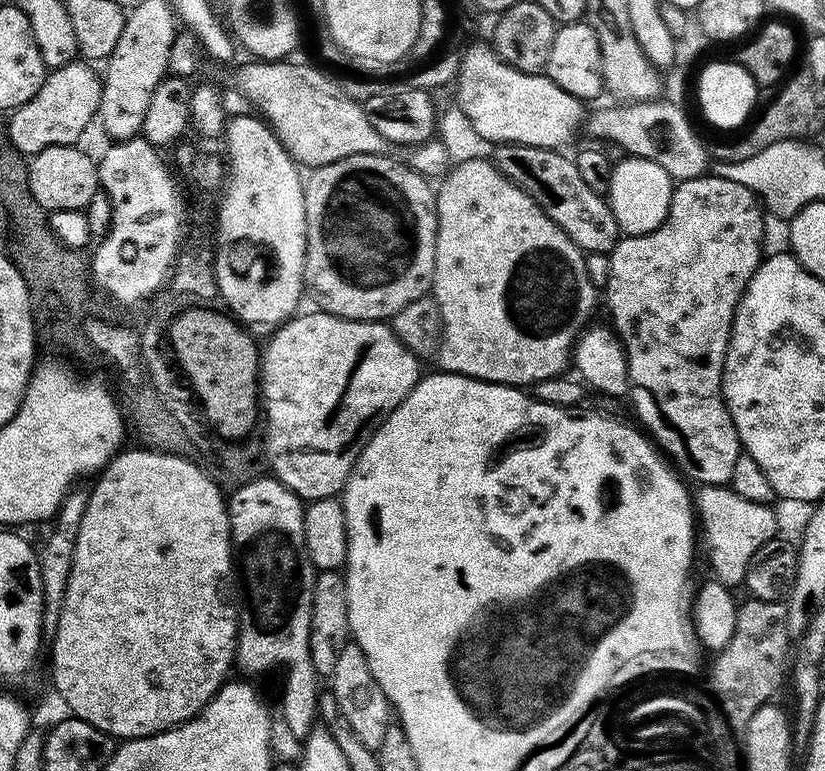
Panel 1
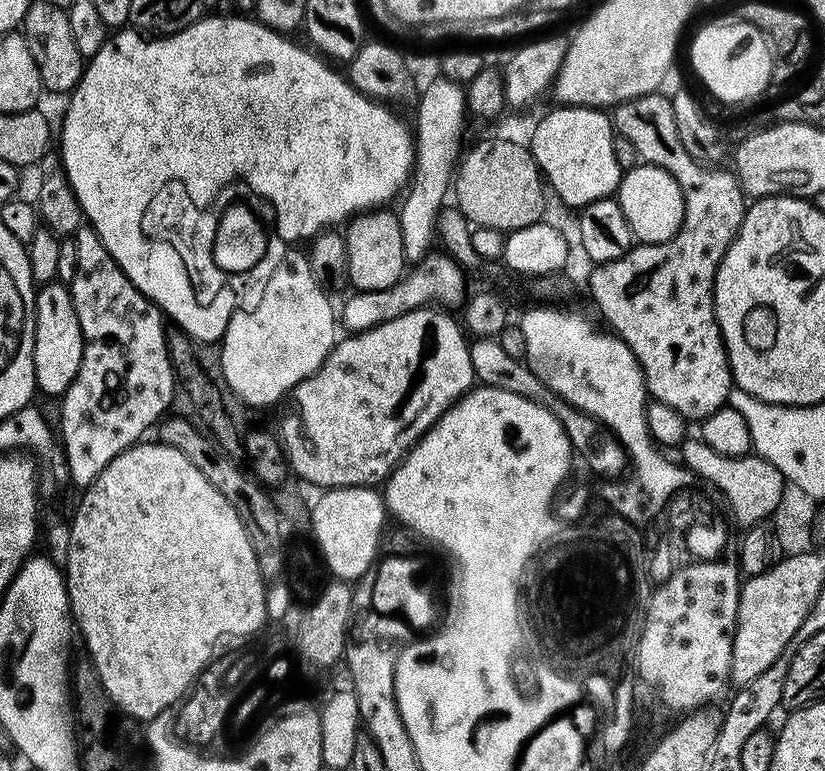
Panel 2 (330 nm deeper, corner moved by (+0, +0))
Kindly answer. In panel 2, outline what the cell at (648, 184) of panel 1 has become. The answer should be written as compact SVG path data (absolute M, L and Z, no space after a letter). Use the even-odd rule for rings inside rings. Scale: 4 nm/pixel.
M641 162L627 169L620 177L618 199L632 235L639 243L661 244L674 238L674 234L678 234L684 225L684 199L678 182L674 182L666 170L653 164Z

